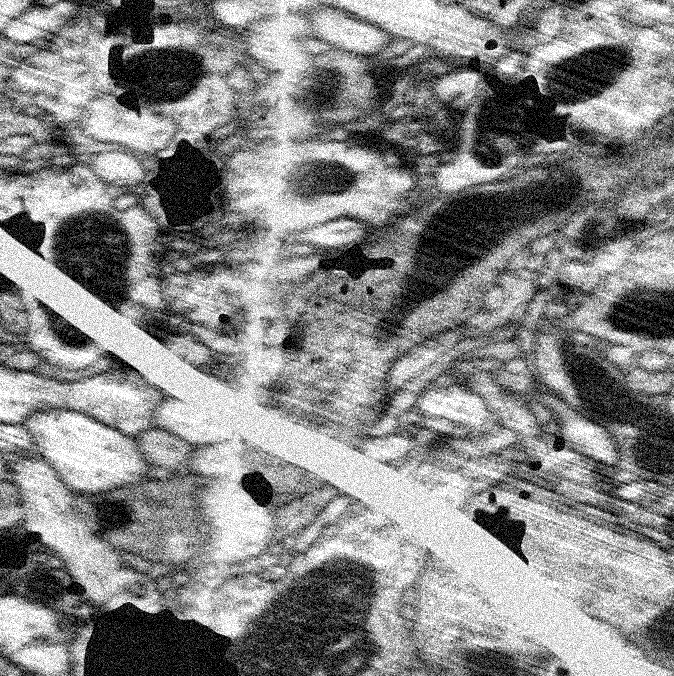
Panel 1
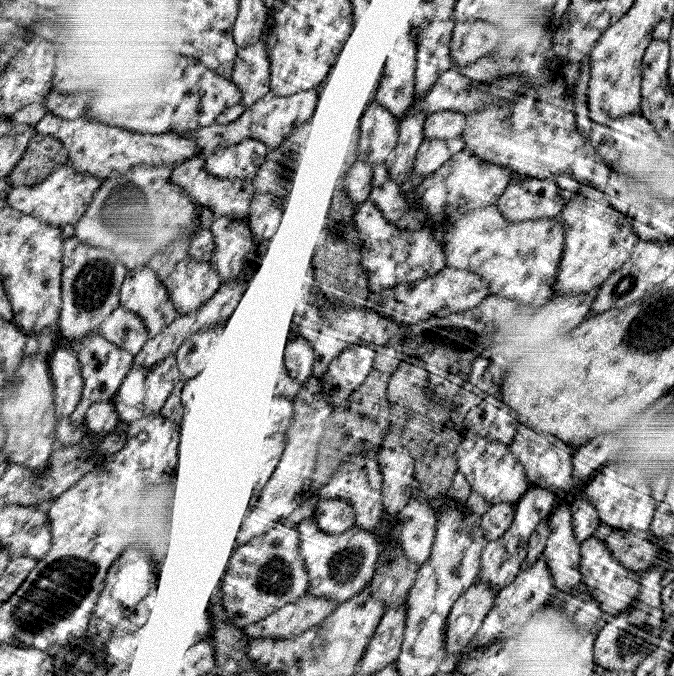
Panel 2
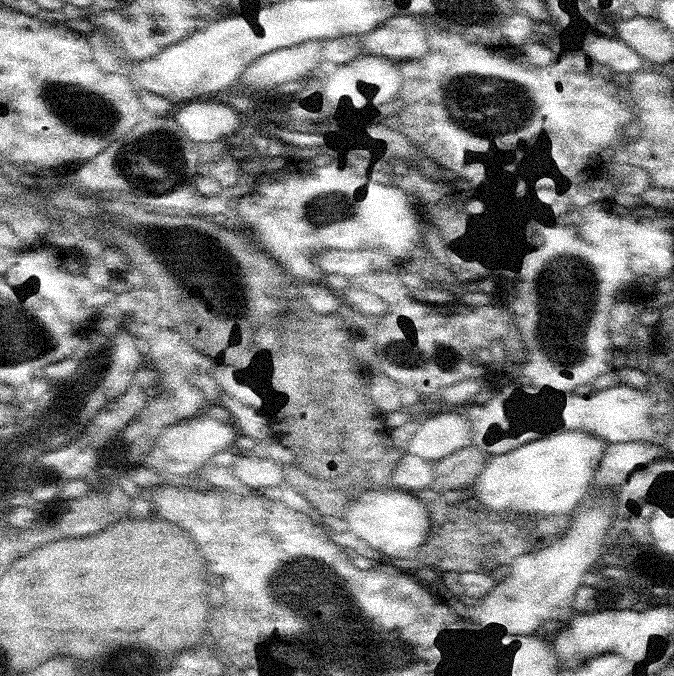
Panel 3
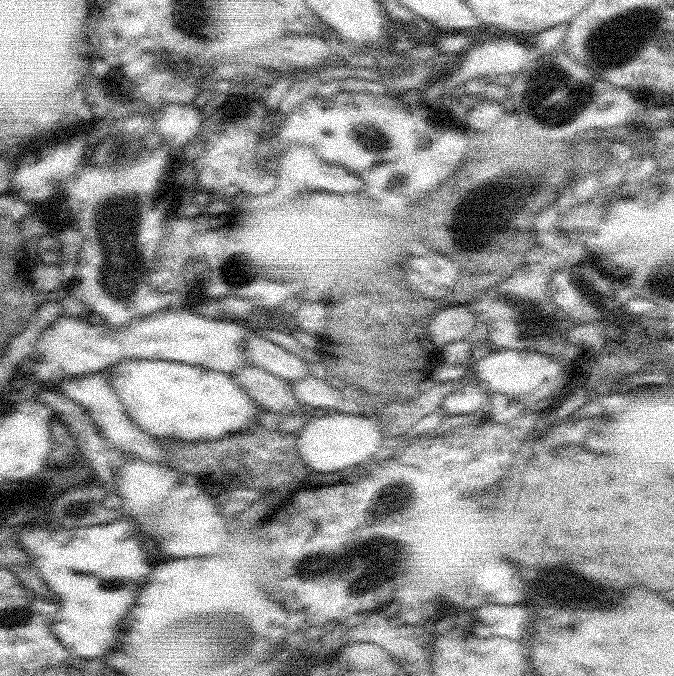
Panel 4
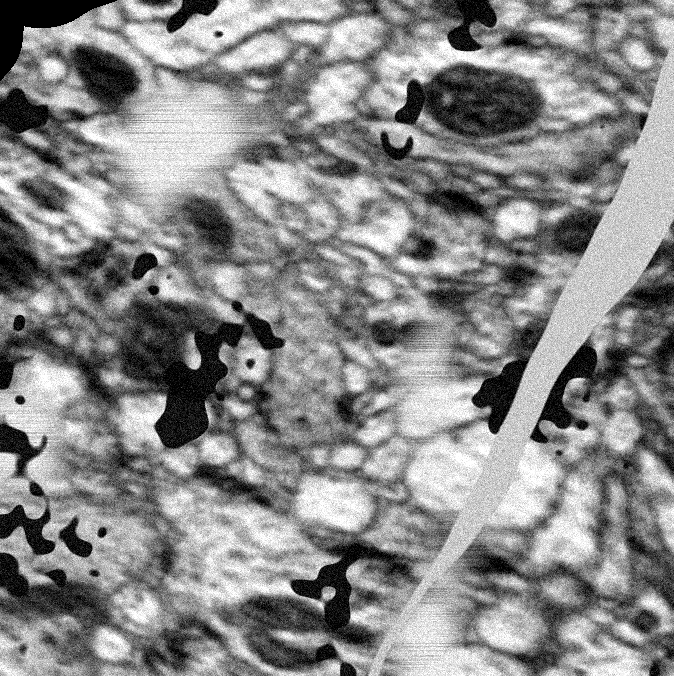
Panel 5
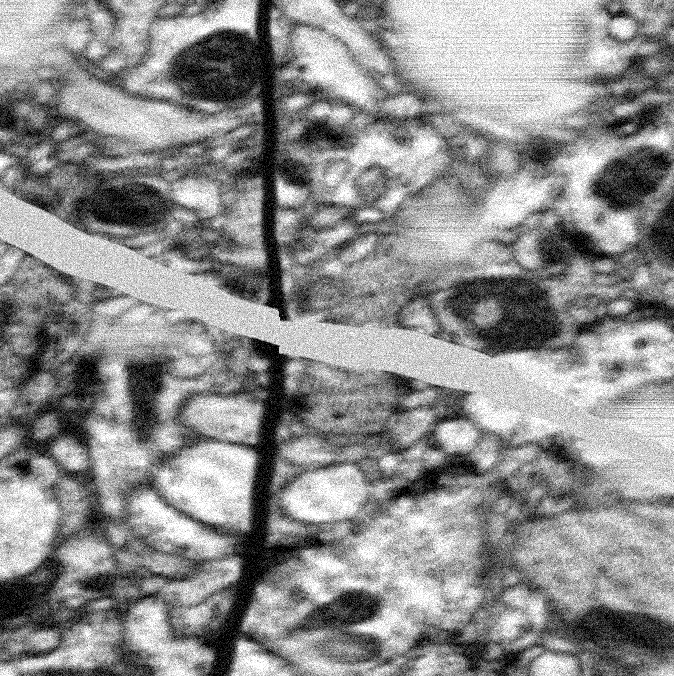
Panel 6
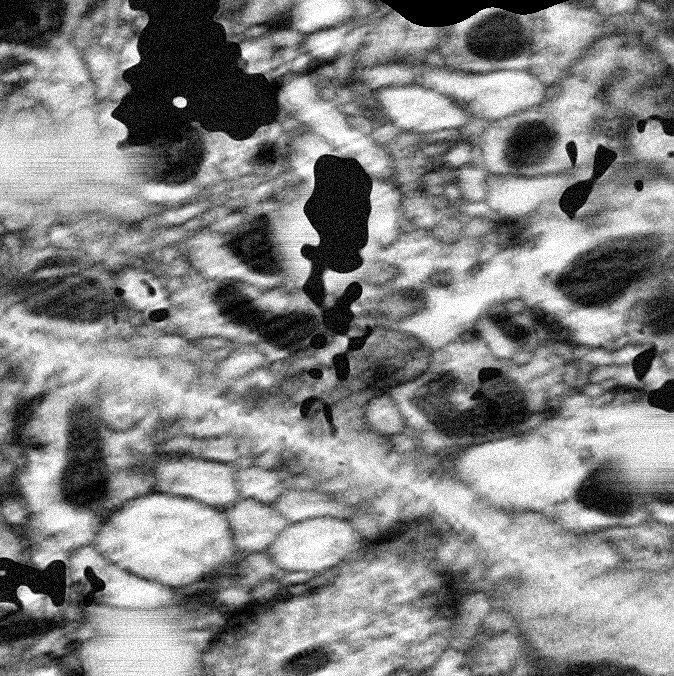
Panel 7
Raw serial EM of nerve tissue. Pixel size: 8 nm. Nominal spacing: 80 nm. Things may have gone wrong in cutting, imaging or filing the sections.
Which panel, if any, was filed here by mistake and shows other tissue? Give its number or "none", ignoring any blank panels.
2

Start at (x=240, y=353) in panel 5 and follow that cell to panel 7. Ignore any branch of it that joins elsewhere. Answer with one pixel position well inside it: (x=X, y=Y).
(x=380, y=412)

